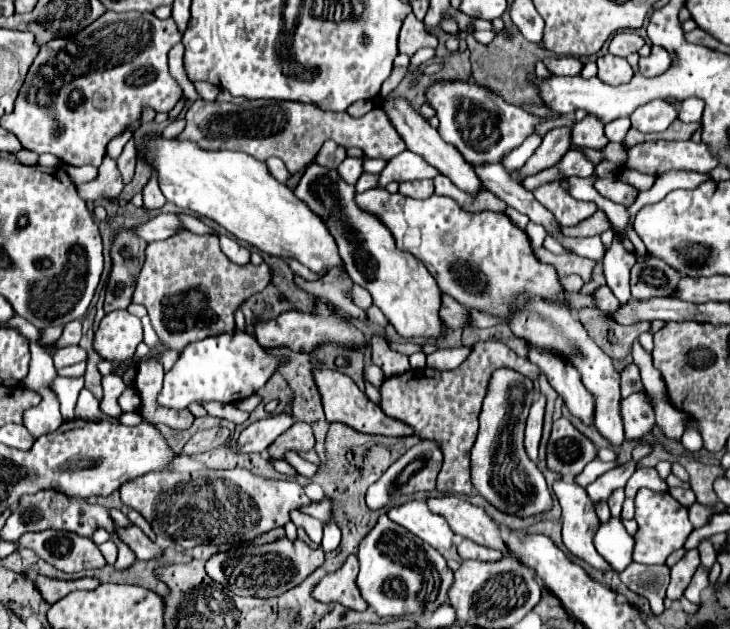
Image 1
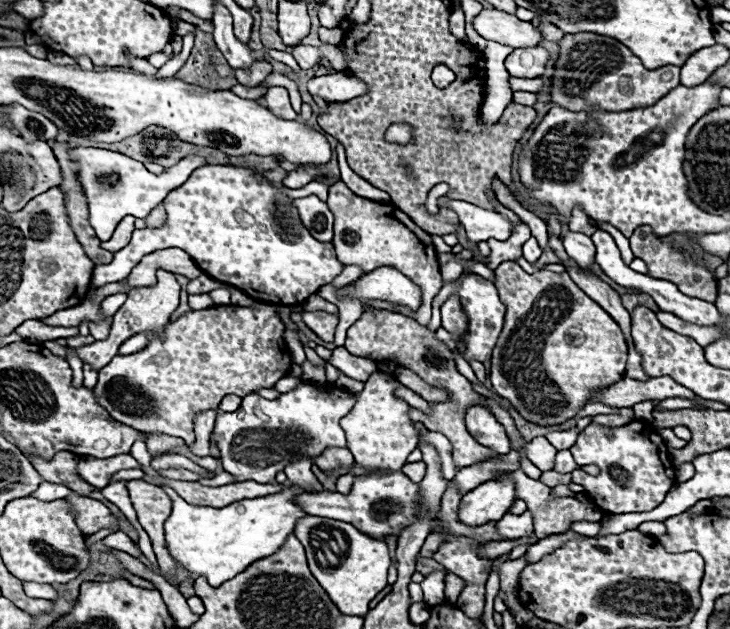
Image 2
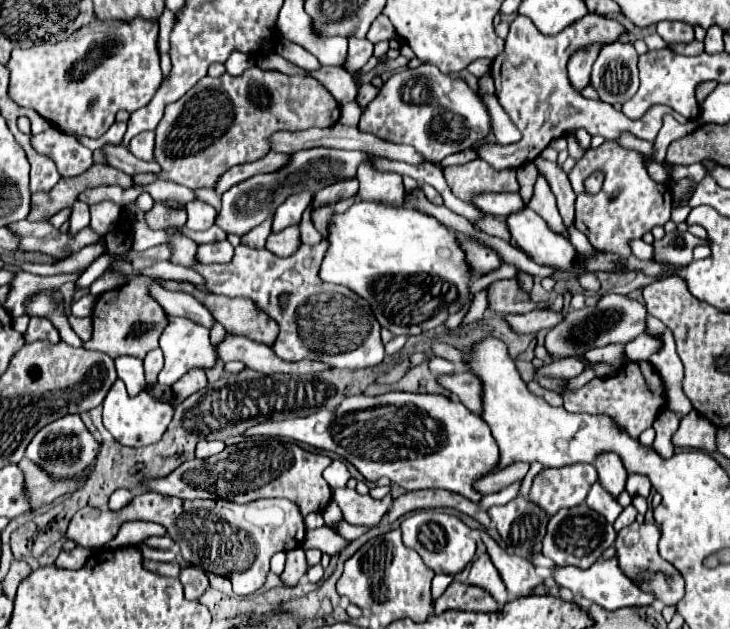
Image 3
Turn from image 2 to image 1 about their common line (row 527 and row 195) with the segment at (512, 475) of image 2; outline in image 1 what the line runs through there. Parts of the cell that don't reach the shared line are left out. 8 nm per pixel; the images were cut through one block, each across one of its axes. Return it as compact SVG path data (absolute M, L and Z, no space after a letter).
M552 180L534 188L534 196L556 216L560 226L574 226L576 222L582 222L584 218L590 218L592 212L596 212L594 202L582 202L572 198L562 188L560 180Z

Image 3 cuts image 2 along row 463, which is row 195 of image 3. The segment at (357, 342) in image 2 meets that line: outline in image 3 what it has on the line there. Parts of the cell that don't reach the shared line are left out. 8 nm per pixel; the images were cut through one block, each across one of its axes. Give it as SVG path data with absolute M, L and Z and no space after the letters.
M472 160L460 166L446 166L444 178L452 194L464 202L486 192L518 192L516 176L500 176L484 160Z

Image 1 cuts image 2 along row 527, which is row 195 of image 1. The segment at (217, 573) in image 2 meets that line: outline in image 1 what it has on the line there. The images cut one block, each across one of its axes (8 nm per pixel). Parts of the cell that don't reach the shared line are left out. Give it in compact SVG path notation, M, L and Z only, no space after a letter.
M160 134L148 140L146 156L150 166L158 170L162 194L178 208L212 218L230 234L262 252L296 258L314 274L322 274L322 270L328 272L332 268L346 272L336 240L322 218L312 212L306 202L298 200L286 184L280 184L264 162L244 152L200 150L192 142L180 142L176 138L164 140Z

